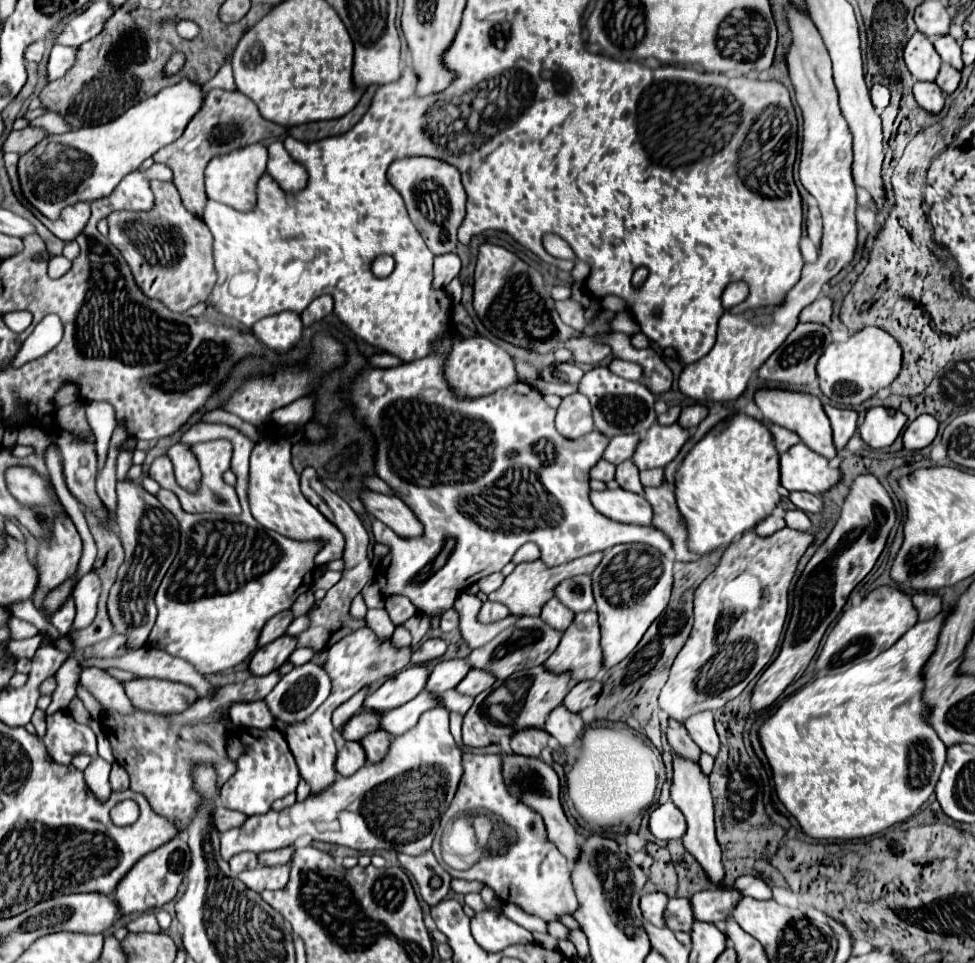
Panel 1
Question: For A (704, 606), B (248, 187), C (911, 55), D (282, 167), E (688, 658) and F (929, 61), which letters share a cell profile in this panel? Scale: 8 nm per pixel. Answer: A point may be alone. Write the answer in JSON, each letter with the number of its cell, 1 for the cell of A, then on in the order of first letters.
{"A":1,"B":2,"C":3,"D":4,"E":1,"F":3}

